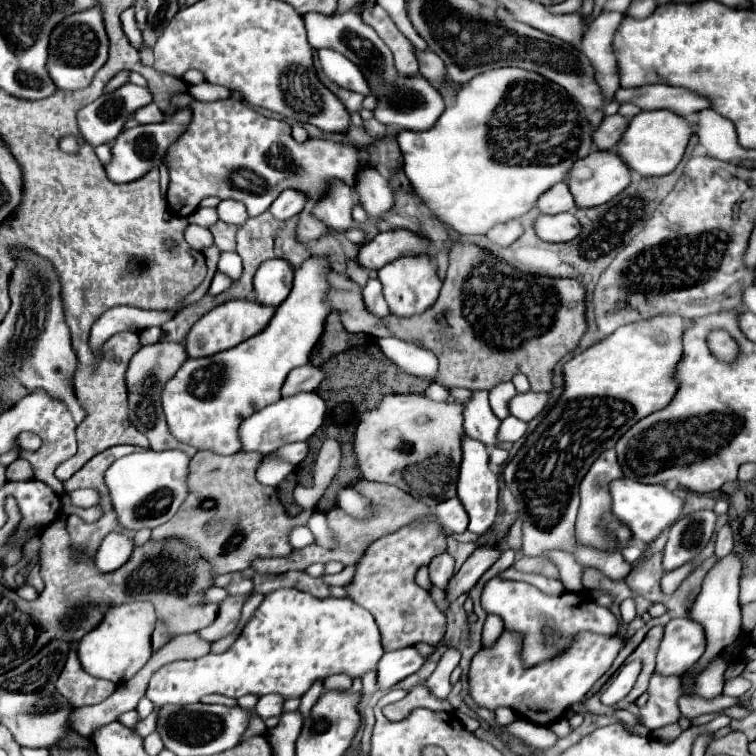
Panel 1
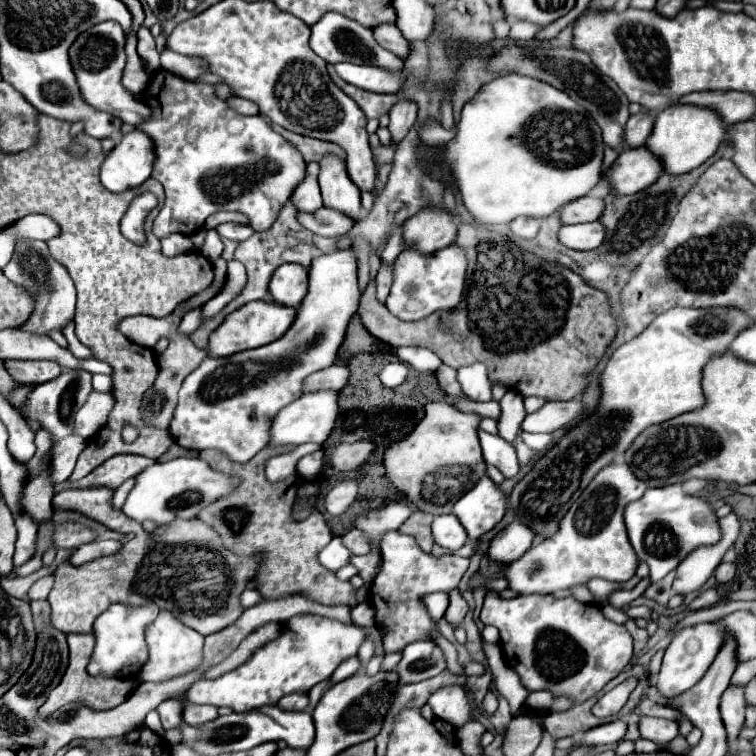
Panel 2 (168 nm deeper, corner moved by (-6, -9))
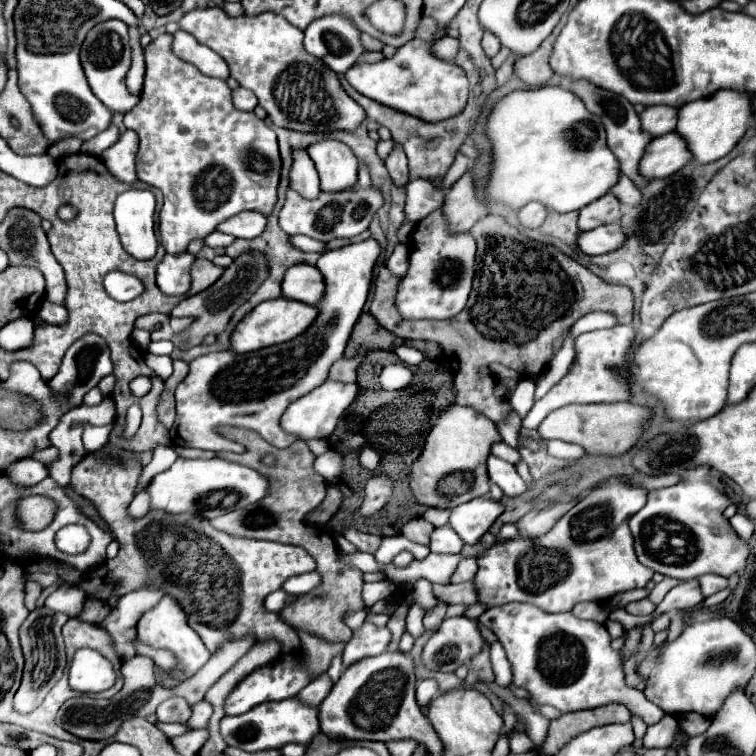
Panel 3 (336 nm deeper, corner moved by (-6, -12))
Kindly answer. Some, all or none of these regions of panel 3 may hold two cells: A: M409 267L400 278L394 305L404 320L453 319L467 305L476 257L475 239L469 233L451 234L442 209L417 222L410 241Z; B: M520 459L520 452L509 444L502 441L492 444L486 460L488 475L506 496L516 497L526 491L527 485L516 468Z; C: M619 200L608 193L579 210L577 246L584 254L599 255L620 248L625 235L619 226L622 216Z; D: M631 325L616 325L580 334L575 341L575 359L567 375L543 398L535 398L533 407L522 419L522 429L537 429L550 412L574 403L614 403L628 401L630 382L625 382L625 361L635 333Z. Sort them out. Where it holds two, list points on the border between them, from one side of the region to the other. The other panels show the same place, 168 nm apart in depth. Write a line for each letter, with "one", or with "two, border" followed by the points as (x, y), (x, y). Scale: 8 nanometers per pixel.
A: one
B: two, border (490, 453), (503, 459), (515, 465)
C: two, border (617, 223), (604, 223), (592, 229), (581, 231)
D: one

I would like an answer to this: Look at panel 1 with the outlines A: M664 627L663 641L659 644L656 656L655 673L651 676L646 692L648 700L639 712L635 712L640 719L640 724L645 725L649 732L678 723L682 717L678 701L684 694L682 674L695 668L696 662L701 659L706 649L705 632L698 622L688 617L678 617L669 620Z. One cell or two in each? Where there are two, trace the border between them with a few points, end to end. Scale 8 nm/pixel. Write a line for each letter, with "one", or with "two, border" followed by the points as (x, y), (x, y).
A: two, border (655, 671), (664, 675), (675, 674), (681, 677)

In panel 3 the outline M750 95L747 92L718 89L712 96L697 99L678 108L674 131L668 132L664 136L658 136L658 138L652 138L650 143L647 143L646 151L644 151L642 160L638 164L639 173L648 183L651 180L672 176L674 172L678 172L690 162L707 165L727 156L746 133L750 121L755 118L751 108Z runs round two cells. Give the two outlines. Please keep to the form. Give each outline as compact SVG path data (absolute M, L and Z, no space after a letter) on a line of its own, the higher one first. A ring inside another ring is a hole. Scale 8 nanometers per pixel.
M718 89L712 96L697 99L694 102L678 108L677 122L674 131L685 141L685 145L691 154L691 162L707 165L732 152L731 150L733 150L734 146L738 144L746 133L750 121L755 118L751 108L750 95L751 94L747 92Z
M675 131L652 138L647 143L638 171L648 183L651 180L667 178L691 162L691 154L683 138Z

